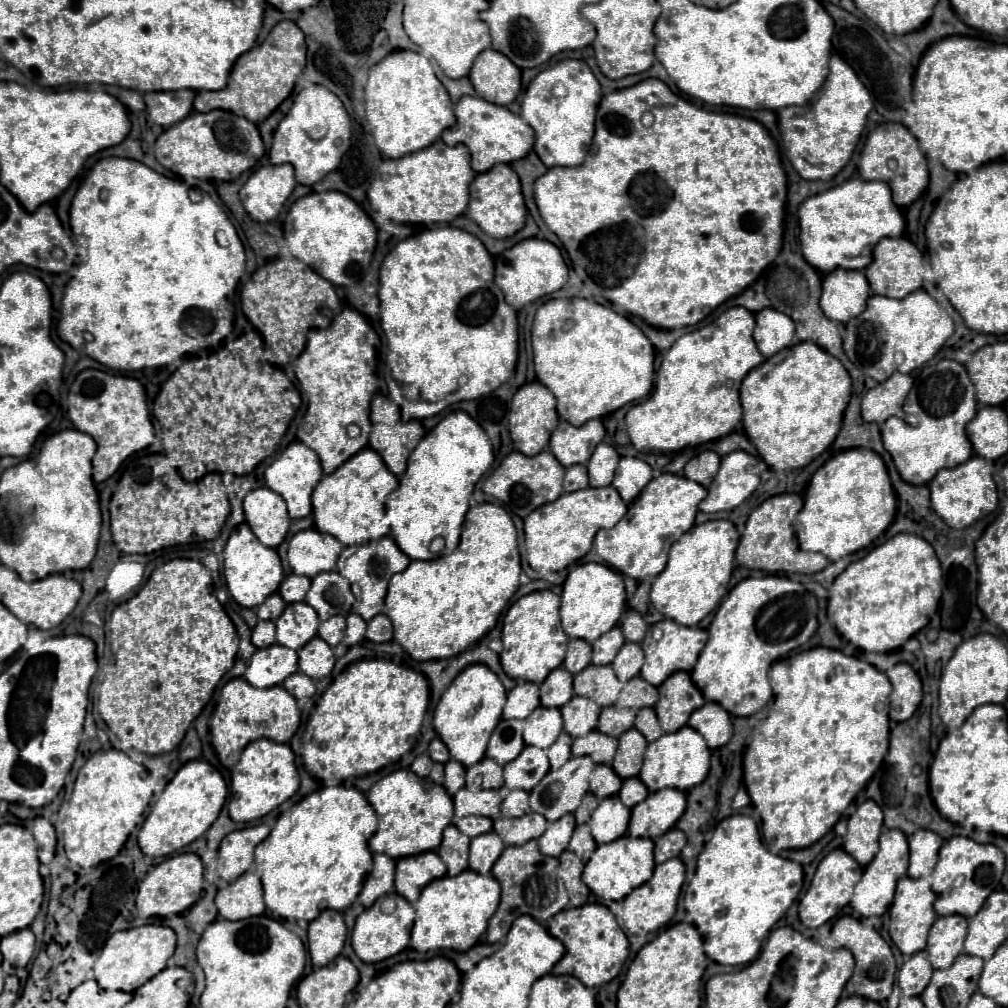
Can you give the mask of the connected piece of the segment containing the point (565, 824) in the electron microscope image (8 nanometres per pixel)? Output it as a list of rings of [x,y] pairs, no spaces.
[[[566,814],[560,820],[550,822],[546,832],[538,838],[540,852],[546,856],[560,856],[566,850],[574,828],[576,828],[576,822],[572,814]]]

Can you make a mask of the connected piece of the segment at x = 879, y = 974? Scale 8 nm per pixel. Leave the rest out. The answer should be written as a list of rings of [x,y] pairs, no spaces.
[[[842,916],[840,920],[836,920],[836,924],[830,932],[830,946],[832,948],[848,948],[854,954],[856,968],[854,968],[852,978],[846,984],[848,994],[864,996],[864,998],[870,998],[876,1002],[882,1002],[890,996],[894,978],[896,978],[896,960],[894,960],[890,946],[886,944],[886,940],[874,928],[864,926],[860,920],[856,920],[852,916]]]

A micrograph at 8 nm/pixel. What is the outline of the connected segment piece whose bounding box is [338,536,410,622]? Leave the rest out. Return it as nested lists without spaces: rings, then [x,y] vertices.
[[[384,536],[380,540],[372,540],[370,544],[356,544],[356,546],[346,546],[342,550],[342,556],[338,560],[338,574],[344,576],[352,584],[352,592],[356,596],[354,602],[354,612],[360,614],[366,622],[380,614],[384,610],[384,598],[386,598],[386,588],[390,578],[396,572],[406,570],[410,564],[410,558],[396,546],[396,542],[390,536]]]

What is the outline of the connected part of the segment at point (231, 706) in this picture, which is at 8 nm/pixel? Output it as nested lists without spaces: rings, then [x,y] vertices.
[[[242,678],[230,680],[222,690],[218,698],[218,706],[210,718],[210,734],[212,734],[212,746],[216,748],[216,754],[220,758],[220,764],[224,768],[232,768],[240,752],[246,744],[268,738],[274,742],[290,742],[294,732],[300,726],[300,710],[296,704],[296,698],[286,692],[286,688],[254,688],[252,684],[246,684]]]

